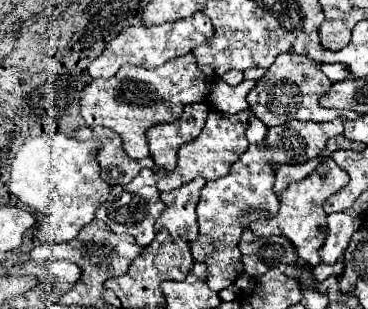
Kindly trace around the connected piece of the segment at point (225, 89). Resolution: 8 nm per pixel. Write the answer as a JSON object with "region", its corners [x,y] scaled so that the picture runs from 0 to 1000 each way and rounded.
{"region":[[[660,259],[644,278],[622,278],[611,265],[590,265],[573,285],[573,304],[563,324],[573,324],[573,337],[590,356],[606,362],[649,362],[649,356],[677,356],[677,337],[666,324],[666,311],[682,298],[682,285],[693,278],[688,259]]]}

